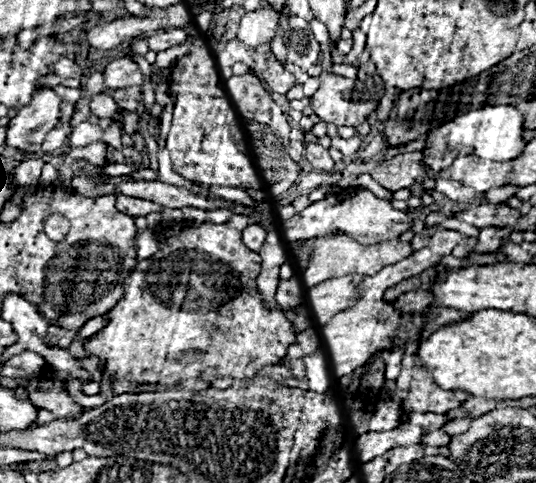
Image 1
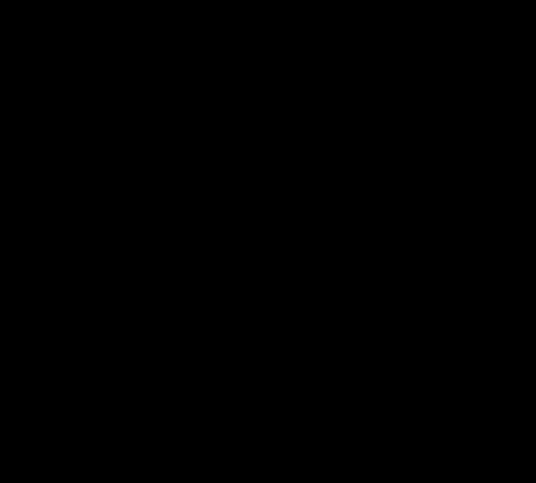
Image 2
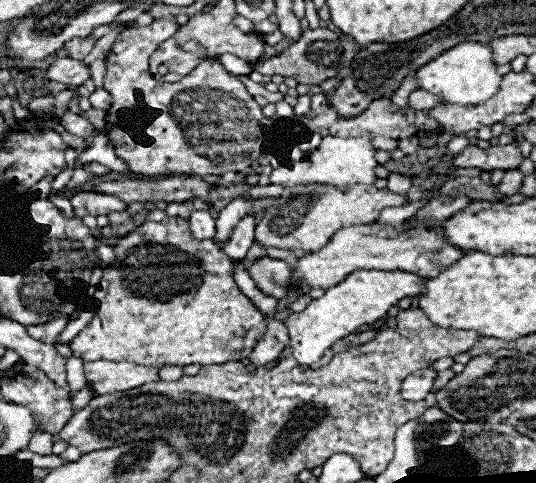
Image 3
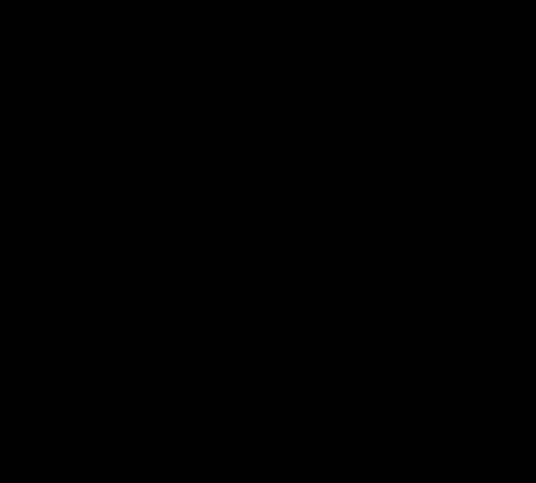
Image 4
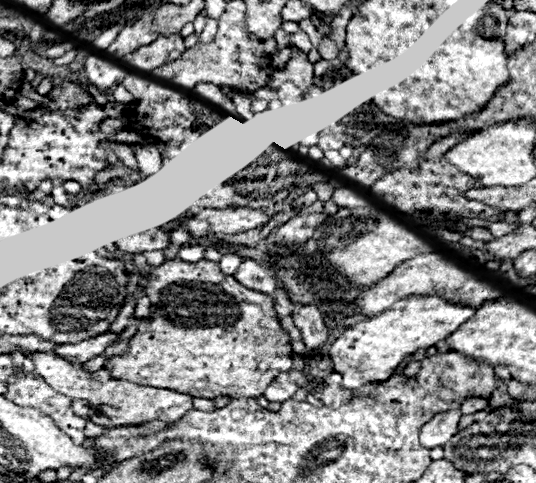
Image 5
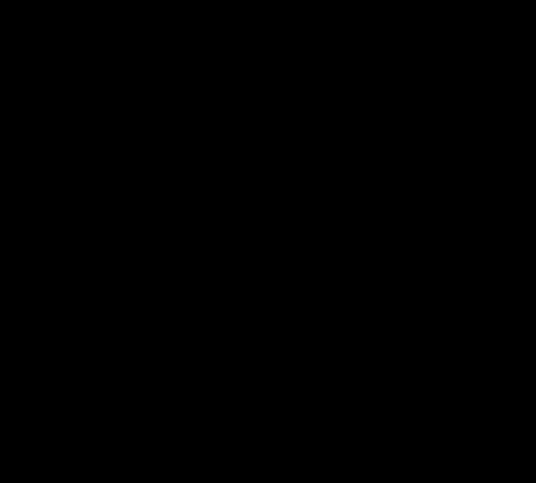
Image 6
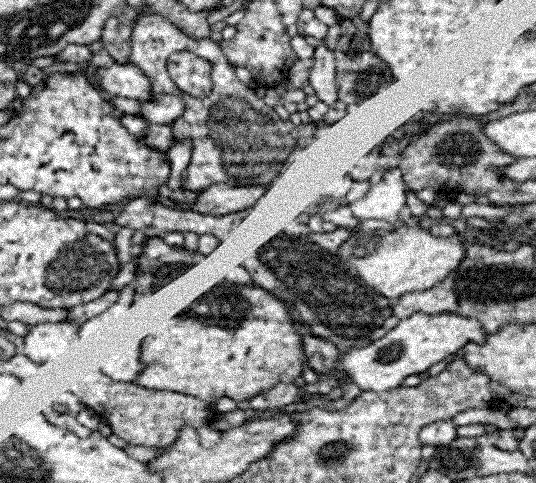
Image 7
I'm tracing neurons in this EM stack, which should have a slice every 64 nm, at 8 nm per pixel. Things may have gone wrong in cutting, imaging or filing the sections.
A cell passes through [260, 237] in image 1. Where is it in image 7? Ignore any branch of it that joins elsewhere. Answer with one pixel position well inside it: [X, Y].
[208, 243]

